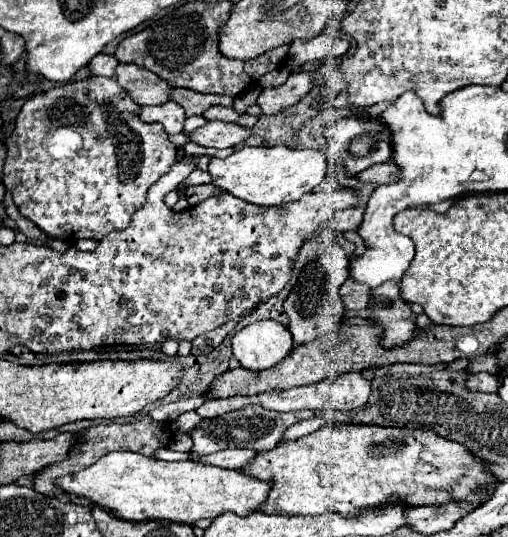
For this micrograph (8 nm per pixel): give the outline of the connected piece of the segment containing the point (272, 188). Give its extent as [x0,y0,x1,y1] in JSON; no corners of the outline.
[208,146,328,206]

